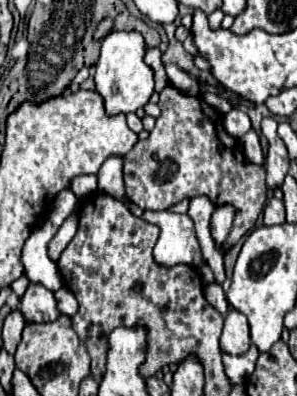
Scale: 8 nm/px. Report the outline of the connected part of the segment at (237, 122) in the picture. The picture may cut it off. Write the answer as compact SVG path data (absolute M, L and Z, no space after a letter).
M231 109L223 119L223 127L227 129L227 133L231 133L231 137L237 139L237 137L243 137L251 129L251 121L245 111Z

